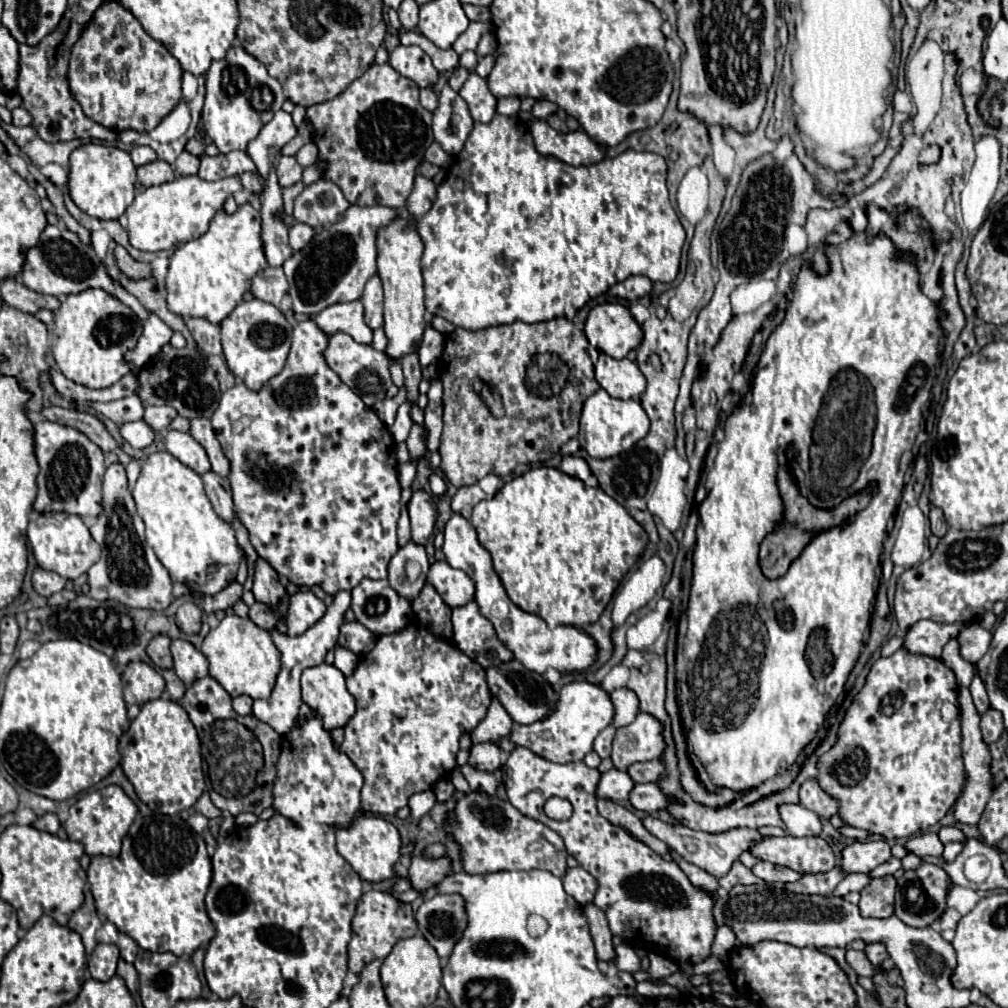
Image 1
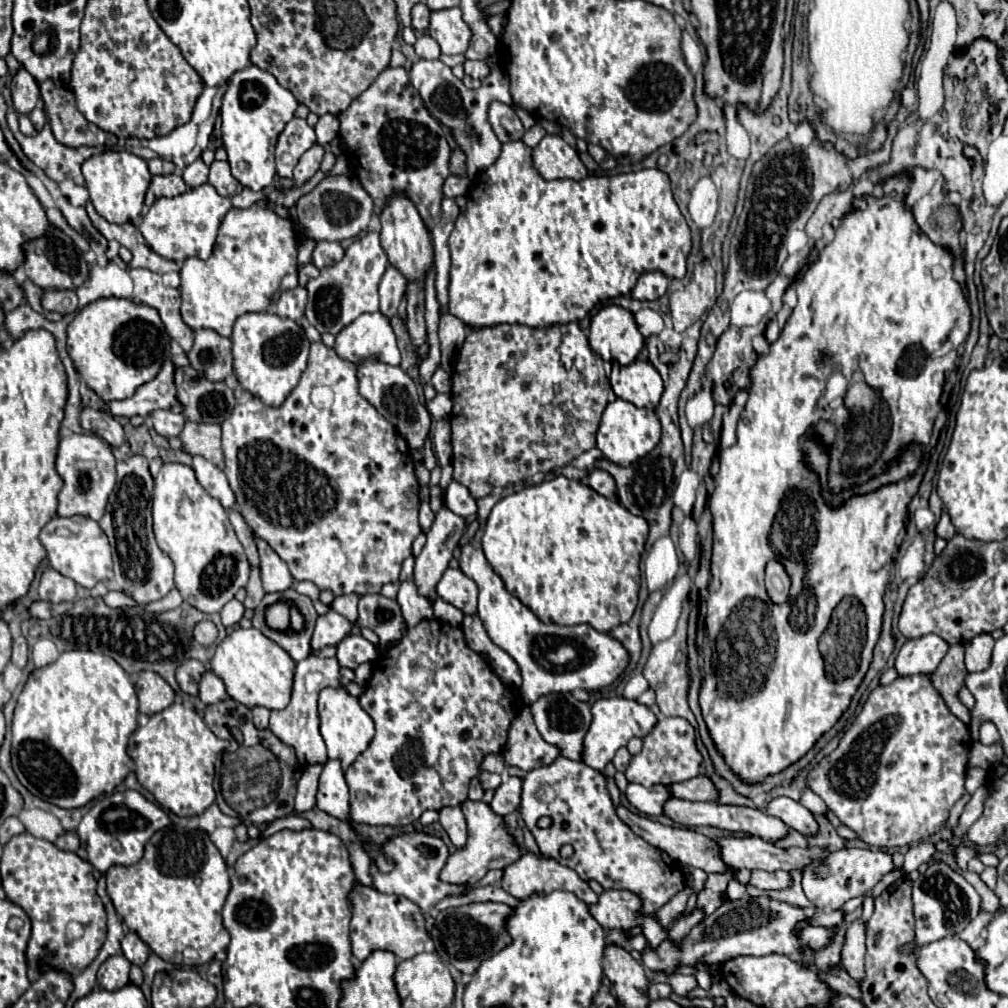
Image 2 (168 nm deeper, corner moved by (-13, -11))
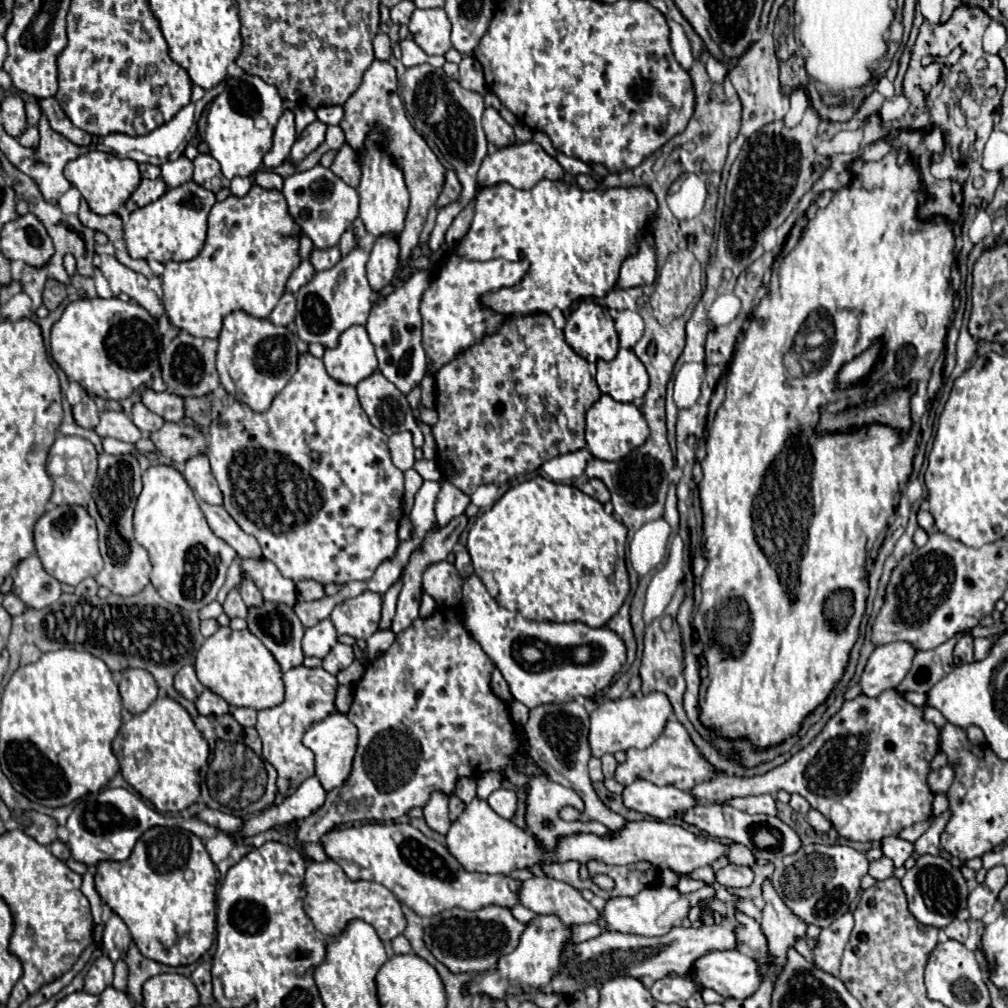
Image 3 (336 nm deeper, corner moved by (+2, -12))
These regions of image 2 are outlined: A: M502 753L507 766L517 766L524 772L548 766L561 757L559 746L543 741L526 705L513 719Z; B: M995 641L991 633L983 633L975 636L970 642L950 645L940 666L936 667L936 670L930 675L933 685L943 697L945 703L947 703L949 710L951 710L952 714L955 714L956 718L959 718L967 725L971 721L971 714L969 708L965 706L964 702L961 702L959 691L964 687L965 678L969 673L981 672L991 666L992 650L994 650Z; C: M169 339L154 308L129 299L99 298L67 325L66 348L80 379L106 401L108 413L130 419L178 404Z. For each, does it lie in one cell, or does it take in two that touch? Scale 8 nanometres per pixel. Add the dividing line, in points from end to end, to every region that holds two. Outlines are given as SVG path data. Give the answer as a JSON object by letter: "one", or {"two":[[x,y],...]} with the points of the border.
{"A":"one","B":{"two":[[964,643],[965,652],[963,660],[965,667],[970,672]]},"C":{"two":[[169,358],[149,381],[142,384],[129,397],[106,401]]}}

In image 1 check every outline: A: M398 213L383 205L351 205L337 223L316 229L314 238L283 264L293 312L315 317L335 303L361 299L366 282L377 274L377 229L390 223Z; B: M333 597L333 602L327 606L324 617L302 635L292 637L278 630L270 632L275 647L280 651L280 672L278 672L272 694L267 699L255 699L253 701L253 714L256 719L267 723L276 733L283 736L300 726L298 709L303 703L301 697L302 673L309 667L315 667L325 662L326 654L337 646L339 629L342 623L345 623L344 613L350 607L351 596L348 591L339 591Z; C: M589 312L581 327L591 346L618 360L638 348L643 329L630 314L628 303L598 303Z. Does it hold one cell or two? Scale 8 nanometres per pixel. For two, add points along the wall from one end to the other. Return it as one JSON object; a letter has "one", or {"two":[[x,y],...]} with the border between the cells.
{"A":"one","B":"one","C":"one"}

